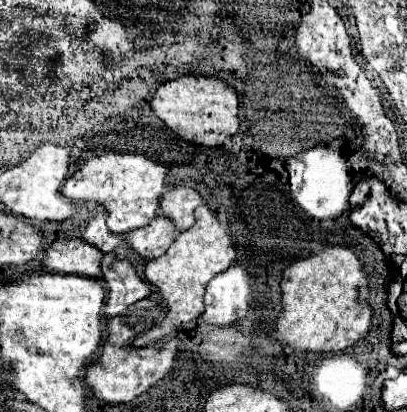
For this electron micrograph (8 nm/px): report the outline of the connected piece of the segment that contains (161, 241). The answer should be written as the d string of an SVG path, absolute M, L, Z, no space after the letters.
M155 217L147 227L125 233L125 245L141 259L161 257L177 237L173 223L165 217Z

